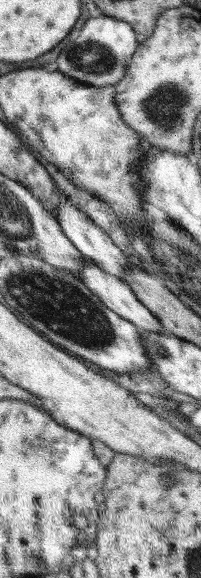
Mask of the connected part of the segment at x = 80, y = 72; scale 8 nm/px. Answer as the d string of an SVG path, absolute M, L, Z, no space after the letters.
M112 16L90 17L80 29L80 37L62 49L56 65L60 73L82 84L115 86L124 77L138 44L135 29L129 23Z

